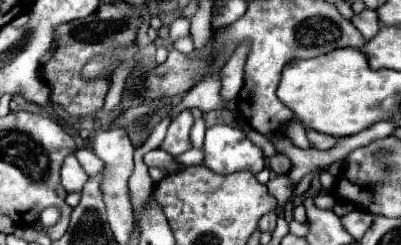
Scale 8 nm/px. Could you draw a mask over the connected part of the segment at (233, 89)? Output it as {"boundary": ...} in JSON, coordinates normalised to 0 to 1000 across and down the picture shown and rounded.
{"boundary":[[[618,171],[599,180],[584,220],[574,229],[574,245],[559,261],[559,278],[549,286],[554,302],[554,400],[559,408],[579,408],[594,392],[603,335],[608,335],[608,229],[618,220]]]}

